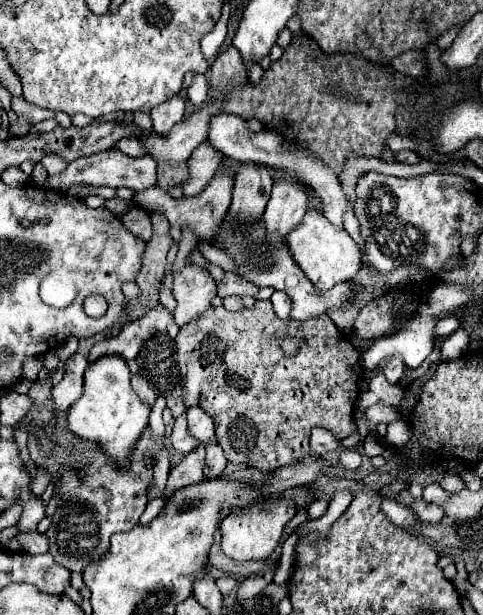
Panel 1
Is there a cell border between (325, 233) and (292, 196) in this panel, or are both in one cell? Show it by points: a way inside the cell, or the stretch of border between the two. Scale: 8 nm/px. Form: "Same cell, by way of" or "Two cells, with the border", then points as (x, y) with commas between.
Two cells, with the border (285, 240), (285, 238), (297, 226), (300, 226), (300, 223), (302, 223), (303, 221), (304, 215), (309, 210)

